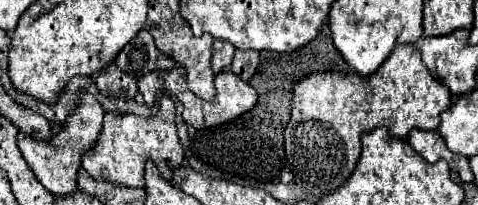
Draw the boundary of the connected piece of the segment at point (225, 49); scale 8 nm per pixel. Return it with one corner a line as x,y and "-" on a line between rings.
215,40
213,42
213,60
211,60
211,68
213,72
221,72
221,70
227,70
231,66
231,60
233,60
233,52
235,52
235,46
231,42
221,42
221,40

